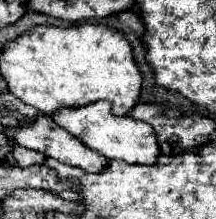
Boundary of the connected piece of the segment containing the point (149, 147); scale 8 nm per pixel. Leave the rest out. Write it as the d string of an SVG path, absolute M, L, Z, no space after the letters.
M96 101L78 109L58 109L58 113L52 113L52 119L66 129L70 135L78 137L86 147L102 153L106 159L120 159L126 163L144 163L152 165L156 157L160 155L154 129L144 123L136 121L132 117L116 117L110 113L108 101Z

